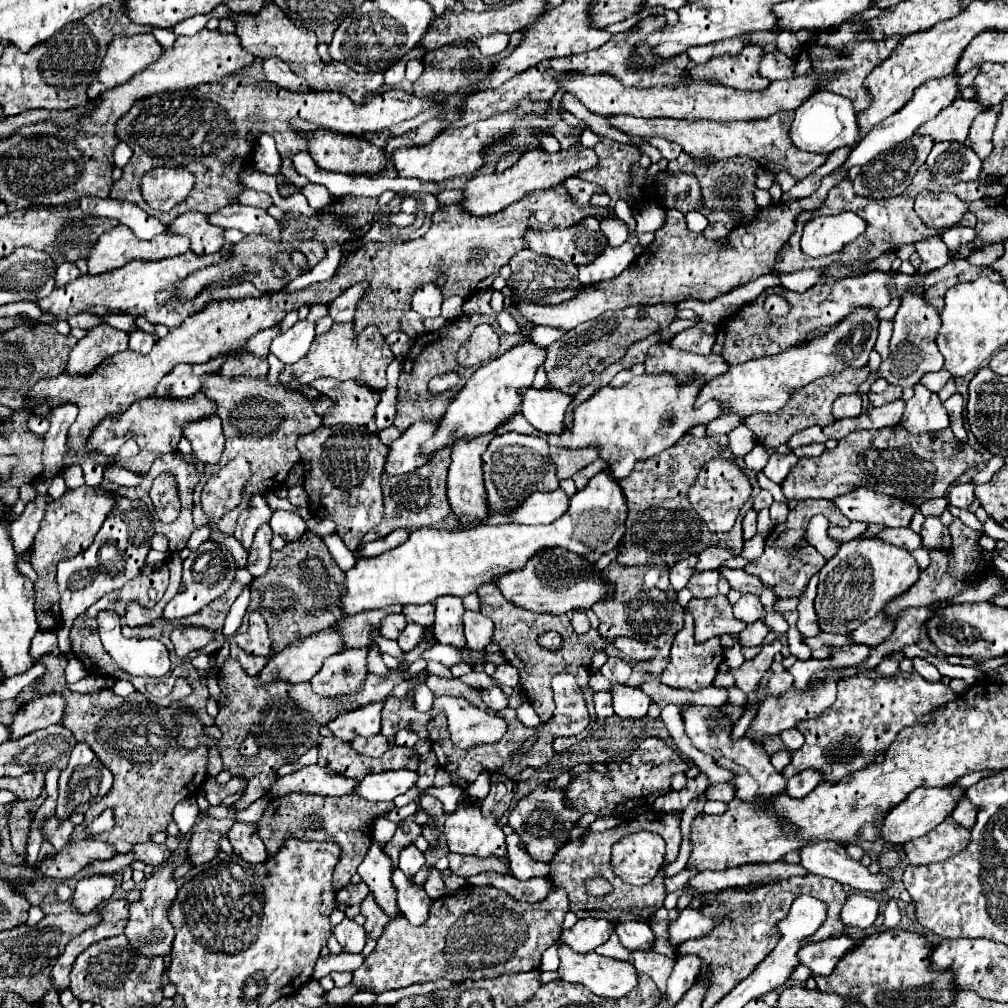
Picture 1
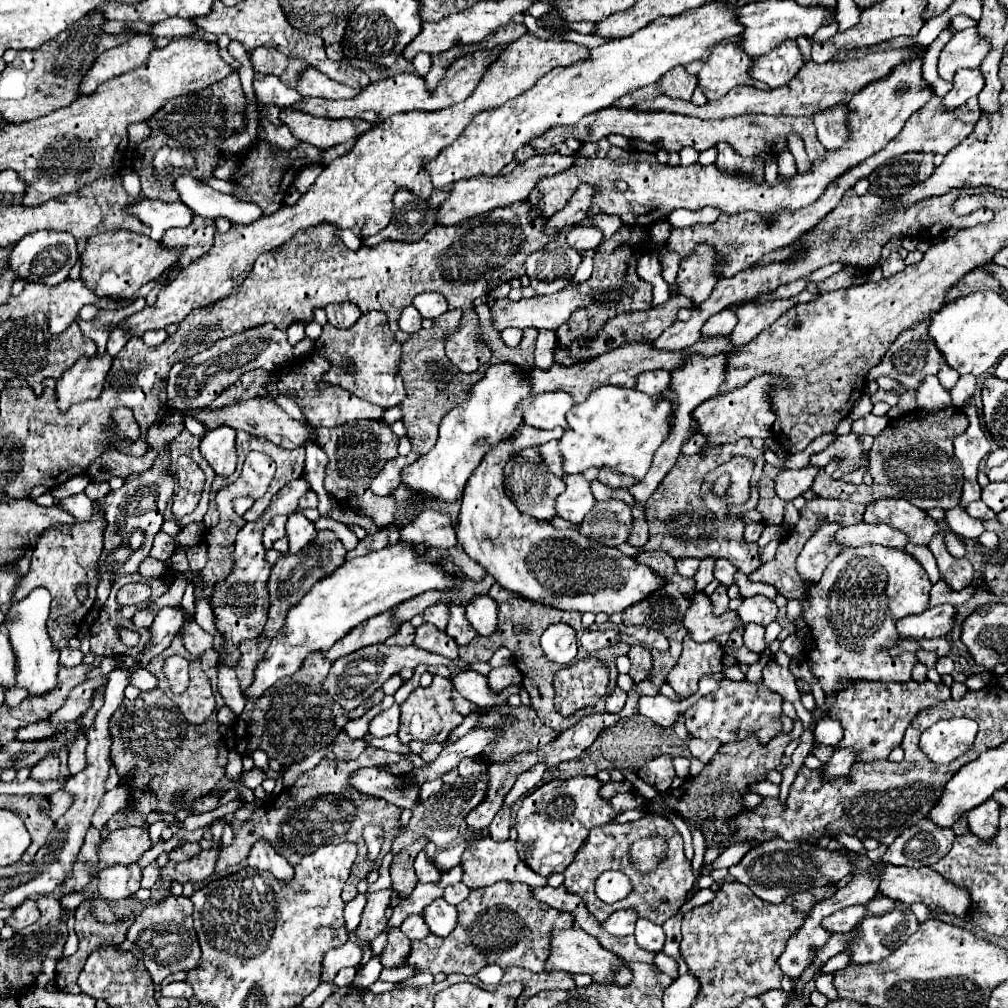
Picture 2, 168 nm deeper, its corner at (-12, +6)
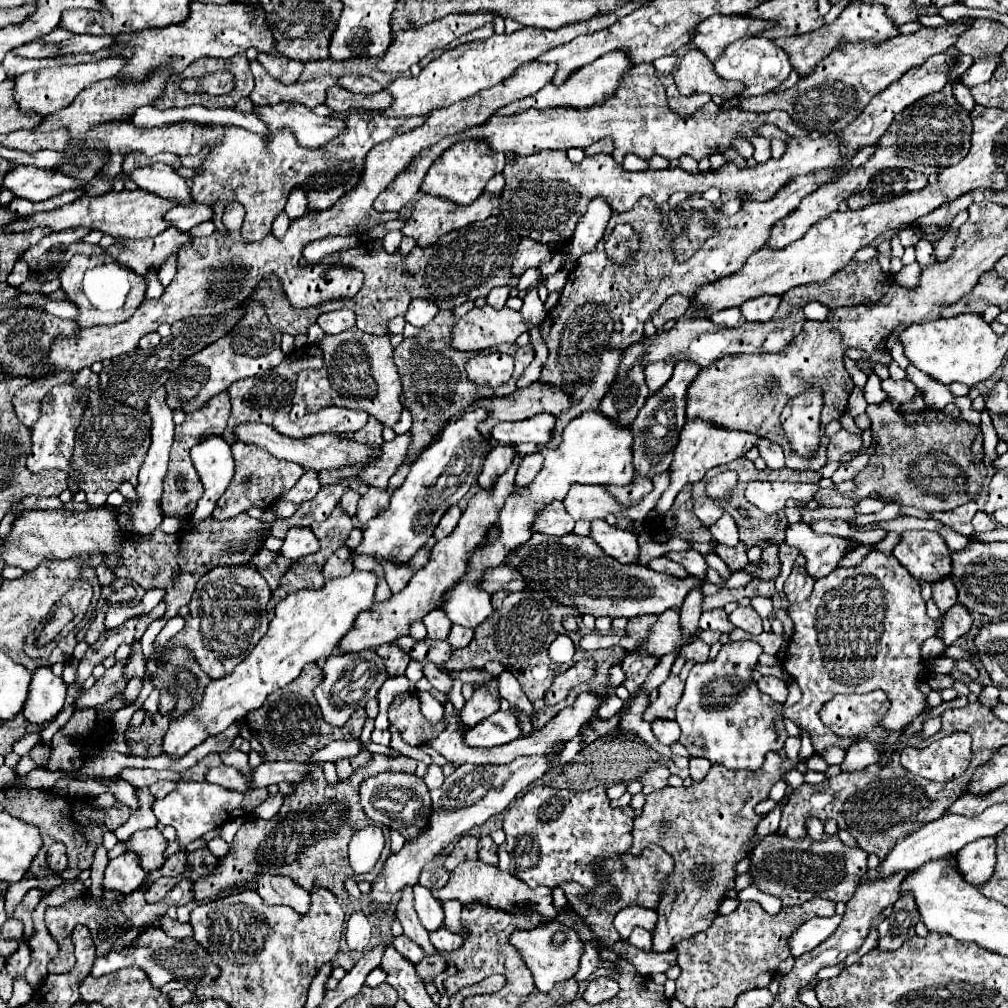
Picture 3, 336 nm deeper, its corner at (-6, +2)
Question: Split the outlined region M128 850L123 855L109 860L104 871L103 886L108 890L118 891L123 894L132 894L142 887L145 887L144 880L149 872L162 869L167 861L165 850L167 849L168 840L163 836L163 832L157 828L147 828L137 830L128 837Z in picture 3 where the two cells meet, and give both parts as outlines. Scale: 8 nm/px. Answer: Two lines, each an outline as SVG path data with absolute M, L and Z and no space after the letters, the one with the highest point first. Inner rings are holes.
M157 828L137 830L128 837L127 844L128 851L138 853L141 868L146 873L162 869L168 859L165 857L168 840Z
M126 850L126 853L109 860L104 871L103 886L108 890L123 894L132 894L145 887L144 880L148 875L142 868L138 853Z

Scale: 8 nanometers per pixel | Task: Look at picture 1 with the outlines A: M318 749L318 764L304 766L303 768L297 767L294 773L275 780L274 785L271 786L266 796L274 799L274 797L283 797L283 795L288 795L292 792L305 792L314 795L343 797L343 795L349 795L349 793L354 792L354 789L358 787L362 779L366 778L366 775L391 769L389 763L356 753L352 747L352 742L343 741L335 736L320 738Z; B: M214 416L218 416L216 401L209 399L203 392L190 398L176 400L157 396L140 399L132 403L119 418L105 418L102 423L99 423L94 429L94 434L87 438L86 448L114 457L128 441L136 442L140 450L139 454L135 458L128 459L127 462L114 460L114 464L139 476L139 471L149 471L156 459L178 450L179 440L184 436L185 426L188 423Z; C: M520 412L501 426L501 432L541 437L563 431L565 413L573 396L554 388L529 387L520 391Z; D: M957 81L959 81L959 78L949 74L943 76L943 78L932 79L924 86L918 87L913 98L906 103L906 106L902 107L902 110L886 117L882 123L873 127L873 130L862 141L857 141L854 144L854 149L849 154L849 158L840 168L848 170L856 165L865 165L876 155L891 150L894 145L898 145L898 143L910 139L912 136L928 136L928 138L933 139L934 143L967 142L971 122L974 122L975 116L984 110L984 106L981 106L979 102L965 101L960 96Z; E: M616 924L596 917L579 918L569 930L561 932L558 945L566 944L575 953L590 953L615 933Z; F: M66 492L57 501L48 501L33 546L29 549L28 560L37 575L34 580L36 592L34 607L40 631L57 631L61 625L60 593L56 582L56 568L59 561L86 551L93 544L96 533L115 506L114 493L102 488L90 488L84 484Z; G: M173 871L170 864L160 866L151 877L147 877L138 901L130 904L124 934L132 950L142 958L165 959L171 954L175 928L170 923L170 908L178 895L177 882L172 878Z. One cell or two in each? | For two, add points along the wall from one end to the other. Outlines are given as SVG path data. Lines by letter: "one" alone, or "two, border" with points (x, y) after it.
A: two, border (318, 764), (354, 778), (358, 782)
B: one
C: two, border (520, 412), (530, 423), (542, 435)
D: two, border (959, 95), (952, 103), (942, 108), (929, 120), (923, 122), (914, 131), (914, 135)
E: one
F: one
G: one

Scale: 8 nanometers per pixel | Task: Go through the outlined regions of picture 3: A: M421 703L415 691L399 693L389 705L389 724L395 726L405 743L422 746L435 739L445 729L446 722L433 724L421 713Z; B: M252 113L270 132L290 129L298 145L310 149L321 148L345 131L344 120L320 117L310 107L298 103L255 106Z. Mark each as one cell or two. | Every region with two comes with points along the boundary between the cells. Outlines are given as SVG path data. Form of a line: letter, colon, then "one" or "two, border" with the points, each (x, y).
A: one
B: one

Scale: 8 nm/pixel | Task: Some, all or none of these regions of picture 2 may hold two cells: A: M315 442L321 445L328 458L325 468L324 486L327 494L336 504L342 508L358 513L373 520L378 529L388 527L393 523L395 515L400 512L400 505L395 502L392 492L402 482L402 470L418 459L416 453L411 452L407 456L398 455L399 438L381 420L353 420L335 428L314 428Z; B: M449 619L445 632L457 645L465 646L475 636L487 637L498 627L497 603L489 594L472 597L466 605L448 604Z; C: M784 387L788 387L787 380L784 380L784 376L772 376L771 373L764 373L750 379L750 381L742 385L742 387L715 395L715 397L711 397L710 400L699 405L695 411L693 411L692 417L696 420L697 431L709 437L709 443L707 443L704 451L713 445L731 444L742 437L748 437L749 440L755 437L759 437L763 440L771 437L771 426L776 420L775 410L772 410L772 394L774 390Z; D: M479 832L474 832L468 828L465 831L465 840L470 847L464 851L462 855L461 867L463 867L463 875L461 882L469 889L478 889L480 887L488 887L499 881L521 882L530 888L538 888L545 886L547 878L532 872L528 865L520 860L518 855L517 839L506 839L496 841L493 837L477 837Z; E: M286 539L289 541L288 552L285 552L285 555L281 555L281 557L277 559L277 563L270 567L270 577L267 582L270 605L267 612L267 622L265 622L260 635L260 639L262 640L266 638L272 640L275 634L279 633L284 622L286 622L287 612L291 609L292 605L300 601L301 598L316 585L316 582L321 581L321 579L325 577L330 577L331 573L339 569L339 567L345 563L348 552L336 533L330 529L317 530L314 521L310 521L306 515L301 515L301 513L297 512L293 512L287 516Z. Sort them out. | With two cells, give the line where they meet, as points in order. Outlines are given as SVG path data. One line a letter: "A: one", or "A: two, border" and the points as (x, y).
A: two, border (398, 455), (391, 458), (370, 483), (370, 488), (373, 492), (391, 496)
B: two, border (466, 605), (464, 610), (466, 619), (478, 635)
C: one
D: one
E: two, border (318, 530), (314, 537), (296, 552), (287, 552)

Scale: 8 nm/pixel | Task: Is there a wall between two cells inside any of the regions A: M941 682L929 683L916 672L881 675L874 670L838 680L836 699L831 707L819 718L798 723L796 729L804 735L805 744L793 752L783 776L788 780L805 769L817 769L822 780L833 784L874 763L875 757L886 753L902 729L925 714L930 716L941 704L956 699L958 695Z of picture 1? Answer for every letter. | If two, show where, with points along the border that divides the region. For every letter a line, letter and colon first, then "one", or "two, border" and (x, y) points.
A: one

